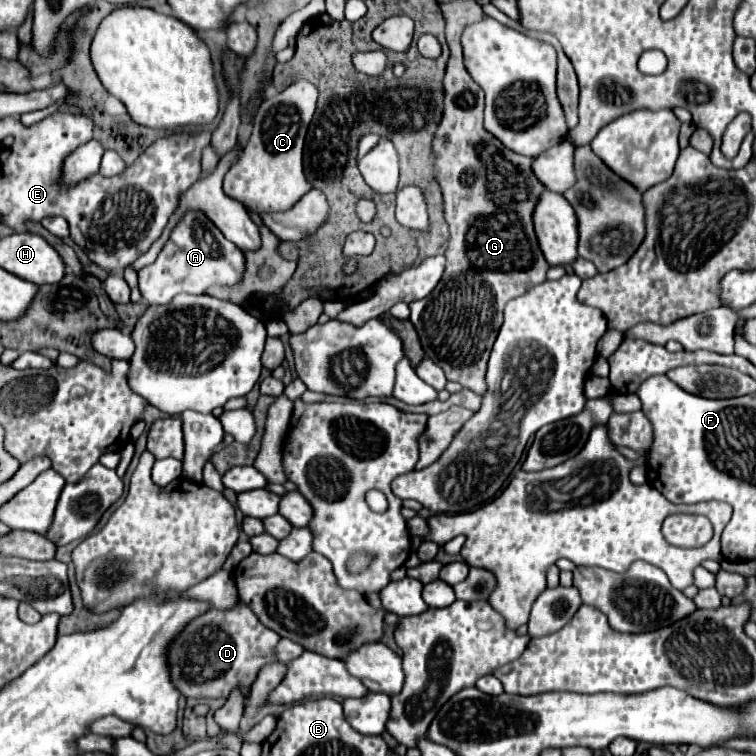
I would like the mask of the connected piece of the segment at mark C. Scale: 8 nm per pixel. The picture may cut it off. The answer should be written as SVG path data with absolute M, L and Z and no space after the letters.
M299 80L263 100L255 114L253 134L247 146L225 174L223 190L227 196L241 202L249 212L269 214L289 210L313 188L303 172L303 144L315 112L315 102L317 88L307 80Z

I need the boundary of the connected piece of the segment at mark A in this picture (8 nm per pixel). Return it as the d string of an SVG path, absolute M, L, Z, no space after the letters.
M187 210L169 234L157 260L139 270L141 296L151 304L167 304L177 294L205 294L211 286L241 284L245 274L245 254L229 242L217 226L199 210Z

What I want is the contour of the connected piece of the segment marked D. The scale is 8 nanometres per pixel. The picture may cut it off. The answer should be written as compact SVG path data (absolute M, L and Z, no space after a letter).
M241 602L227 612L213 608L203 614L203 618L195 618L195 622L179 634L179 642L171 646L173 682L187 698L227 698L239 684L247 696L259 668L273 662L275 642L279 642L279 634L263 626L251 608L241 606Z

